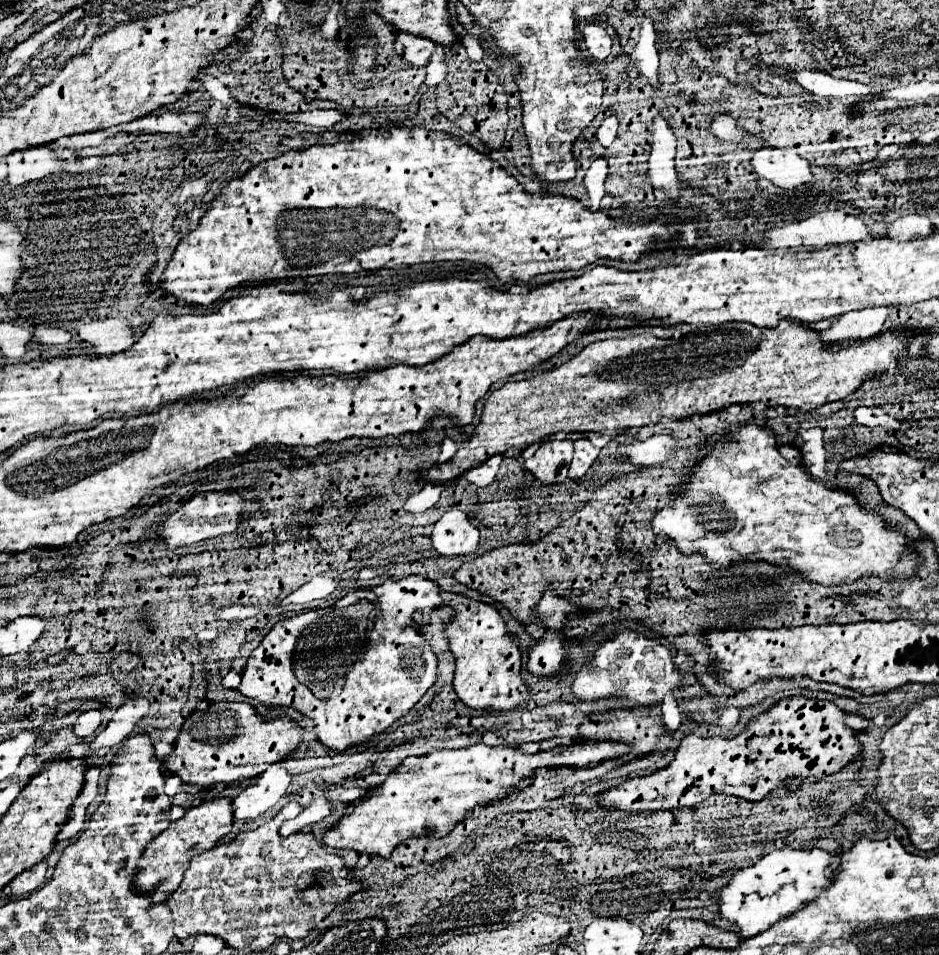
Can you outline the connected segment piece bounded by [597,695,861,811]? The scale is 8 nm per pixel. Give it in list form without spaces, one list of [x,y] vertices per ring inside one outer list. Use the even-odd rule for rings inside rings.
[[[785,697],[779,699],[771,709],[759,713],[751,719],[743,731],[733,739],[723,737],[699,737],[689,733],[681,739],[673,761],[643,777],[631,777],[623,785],[605,789],[597,795],[597,803],[609,811],[639,811],[639,803],[643,803],[645,811],[659,811],[659,809],[679,809],[679,807],[693,807],[707,799],[711,793],[725,793],[725,795],[741,795],[749,801],[761,801],[771,789],[783,785],[787,777],[795,777],[797,781],[811,779],[817,781],[829,773],[839,771],[843,765],[853,761],[861,753],[861,745],[855,739],[853,729],[849,729],[843,721],[843,711],[833,705],[831,701],[819,701],[813,697]]]

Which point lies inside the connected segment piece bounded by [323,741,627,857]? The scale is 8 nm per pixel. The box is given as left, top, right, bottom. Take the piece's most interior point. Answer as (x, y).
(433, 792)

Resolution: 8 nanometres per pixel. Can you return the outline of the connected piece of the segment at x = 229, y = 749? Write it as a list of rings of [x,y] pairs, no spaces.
[[[207,703],[203,709],[193,711],[183,723],[173,745],[173,753],[165,757],[165,765],[185,783],[201,785],[205,789],[215,783],[253,779],[271,763],[293,755],[293,751],[301,745],[303,733],[305,729],[291,717],[279,715],[275,719],[261,719],[257,709],[249,703]]]

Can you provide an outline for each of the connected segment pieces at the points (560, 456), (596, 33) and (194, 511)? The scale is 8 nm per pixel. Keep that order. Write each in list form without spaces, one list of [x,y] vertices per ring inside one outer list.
[[[545,439],[533,457],[525,459],[525,469],[543,483],[559,483],[567,479],[567,469],[573,457],[571,439]]]
[[[587,25],[583,29],[583,37],[585,37],[585,47],[591,57],[605,59],[611,53],[611,37],[607,35],[607,31],[603,27]]]
[[[229,491],[195,493],[181,509],[177,509],[167,521],[163,521],[161,537],[171,549],[175,549],[179,545],[193,545],[209,537],[231,533],[237,529],[241,511],[243,511],[243,499],[237,493],[229,493]]]

